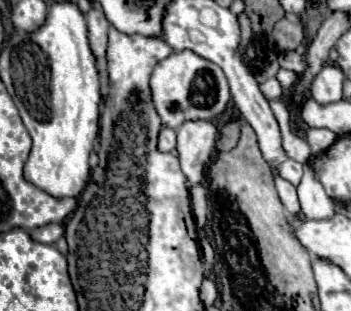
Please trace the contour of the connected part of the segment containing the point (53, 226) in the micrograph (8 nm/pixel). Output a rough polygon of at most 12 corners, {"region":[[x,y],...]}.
{"region":[[48,223],[30,231],[40,243],[56,243],[64,235],[60,223]]}

